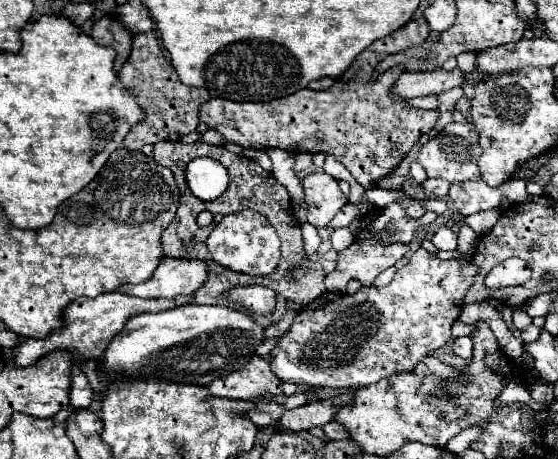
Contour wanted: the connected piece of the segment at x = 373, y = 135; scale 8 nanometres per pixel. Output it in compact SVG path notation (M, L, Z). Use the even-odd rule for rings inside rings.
M419 18L419 22L411 20L395 34L371 44L359 58L355 58L351 68L343 74L343 80L335 80L335 84L325 92L299 90L291 96L271 102L231 102L225 98L211 98L201 108L201 122L209 124L211 130L221 132L227 142L239 144L241 148L283 148L289 152L331 154L365 190L373 188L381 178L389 176L401 164L401 160L423 134L433 130L439 110L419 110L401 98L393 98L393 86L401 70L385 72L375 88L367 88L367 76L371 76L375 64L385 56L405 52L415 44L423 44L429 32L431 30L425 18ZM317 130L325 134L323 142L317 142Z

